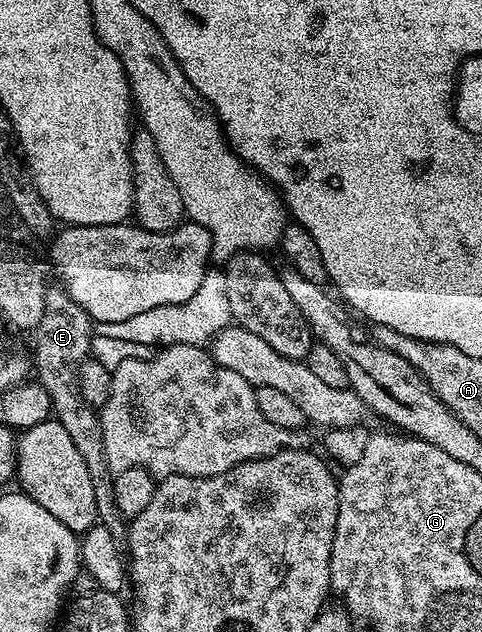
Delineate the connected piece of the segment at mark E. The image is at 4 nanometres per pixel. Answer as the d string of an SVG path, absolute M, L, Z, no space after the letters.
M58 289L52 297L44 301L44 313L40 321L32 328L34 335L34 355L32 367L36 372L36 381L50 398L53 418L57 419L76 449L80 449L80 457L84 457L84 465L88 465L88 477L92 477L92 493L96 493L96 509L98 523L112 533L119 541L128 535L128 523L116 509L116 497L113 493L114 481L112 472L106 468L104 461L104 437L100 415L89 403L83 401L78 393L78 367L90 355L90 341L95 336L95 324L88 312L80 309L76 301L72 301L65 291Z

